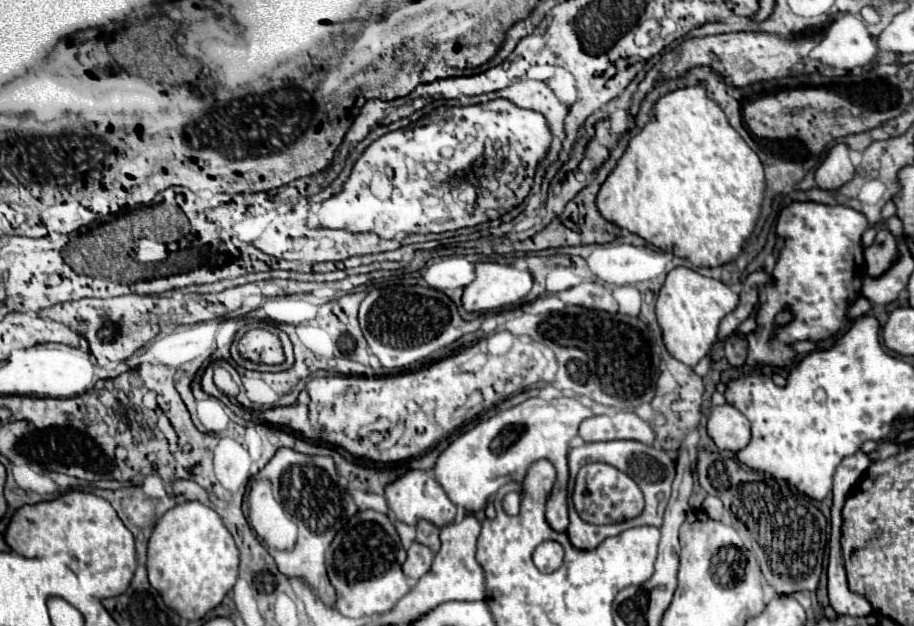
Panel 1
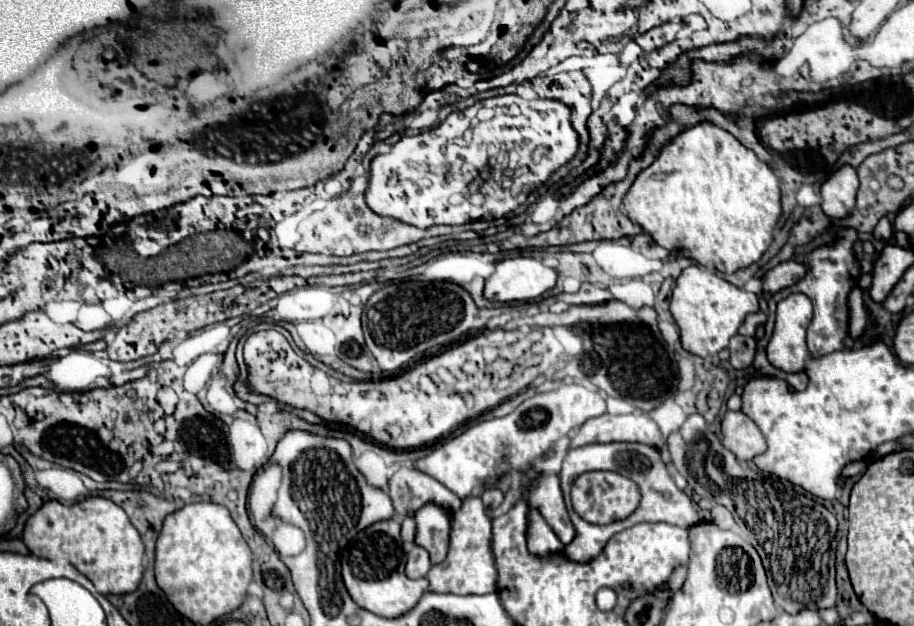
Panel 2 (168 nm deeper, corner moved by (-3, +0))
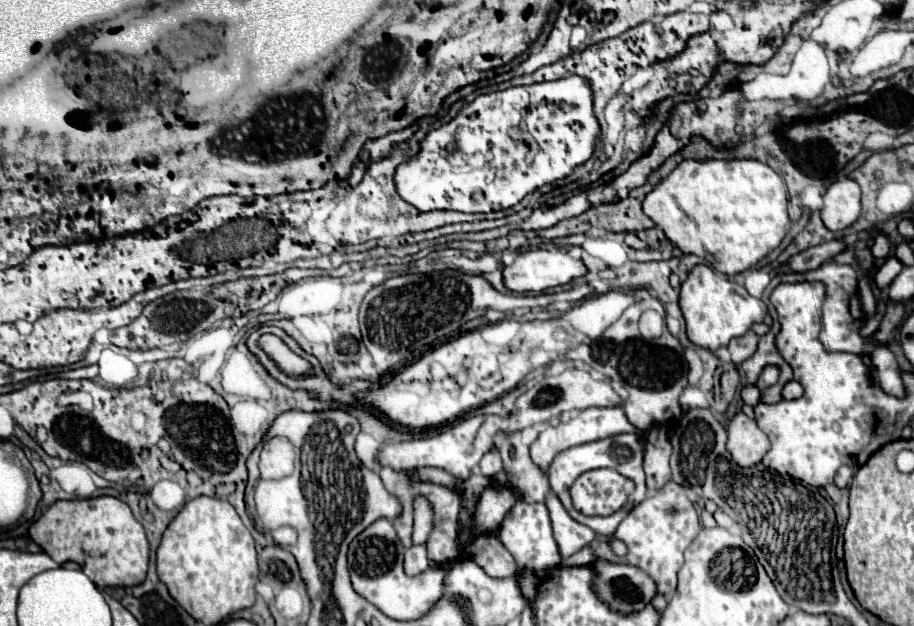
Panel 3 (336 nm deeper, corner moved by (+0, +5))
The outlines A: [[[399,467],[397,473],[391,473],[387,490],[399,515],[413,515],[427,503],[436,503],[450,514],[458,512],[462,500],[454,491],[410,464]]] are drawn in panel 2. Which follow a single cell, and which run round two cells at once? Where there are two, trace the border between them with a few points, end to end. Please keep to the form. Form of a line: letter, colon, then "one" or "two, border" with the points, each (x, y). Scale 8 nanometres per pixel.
A: one

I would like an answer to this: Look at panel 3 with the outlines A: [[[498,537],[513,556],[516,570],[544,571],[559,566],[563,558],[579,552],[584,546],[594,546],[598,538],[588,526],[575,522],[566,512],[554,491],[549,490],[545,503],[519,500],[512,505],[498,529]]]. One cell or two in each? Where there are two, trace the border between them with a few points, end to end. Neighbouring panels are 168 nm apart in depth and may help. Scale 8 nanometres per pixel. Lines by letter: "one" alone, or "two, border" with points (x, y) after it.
A: two, border (545, 503), (553, 538), (557, 543), (562, 559)

